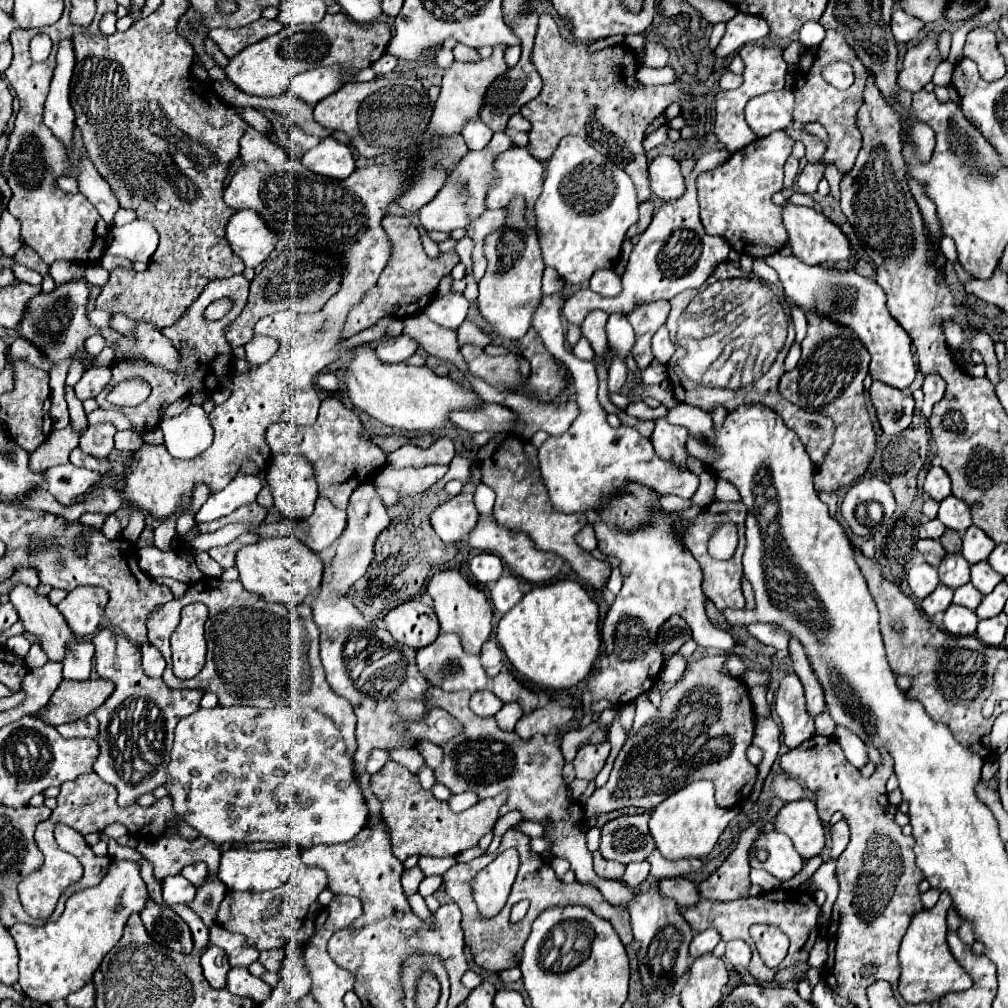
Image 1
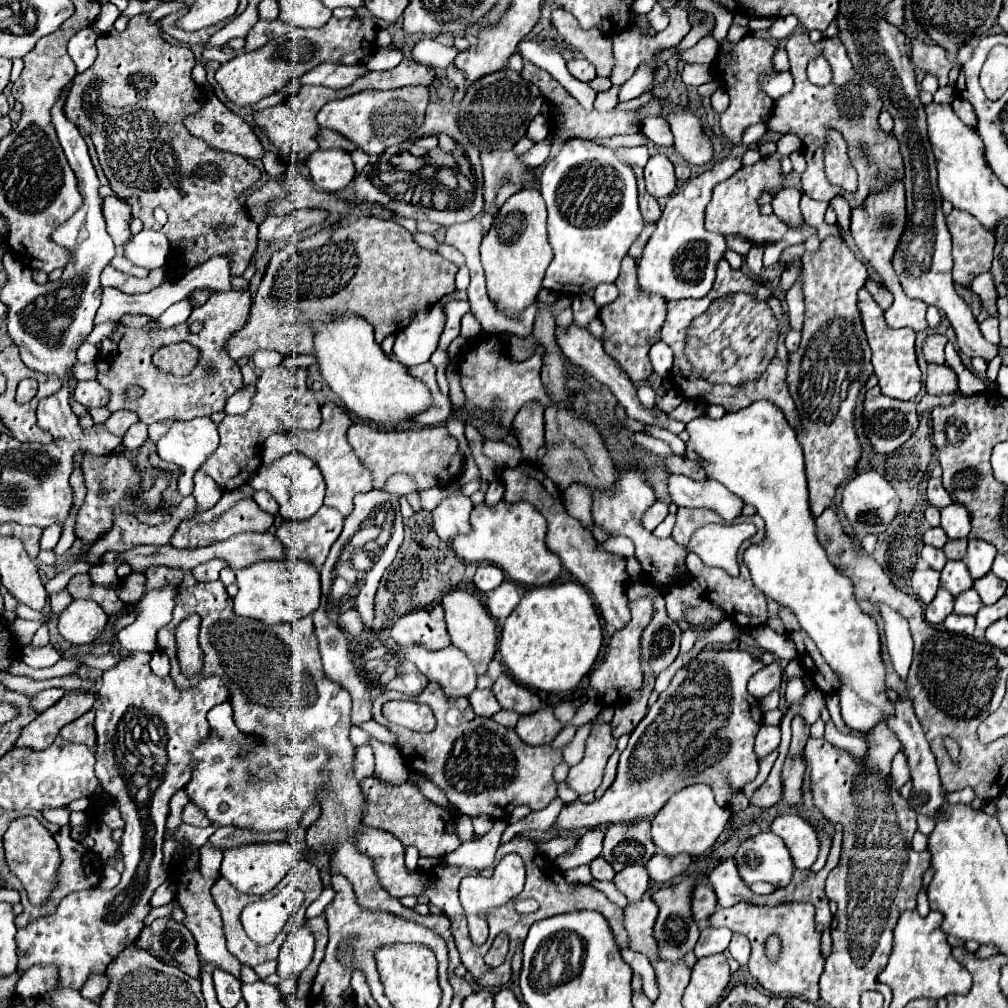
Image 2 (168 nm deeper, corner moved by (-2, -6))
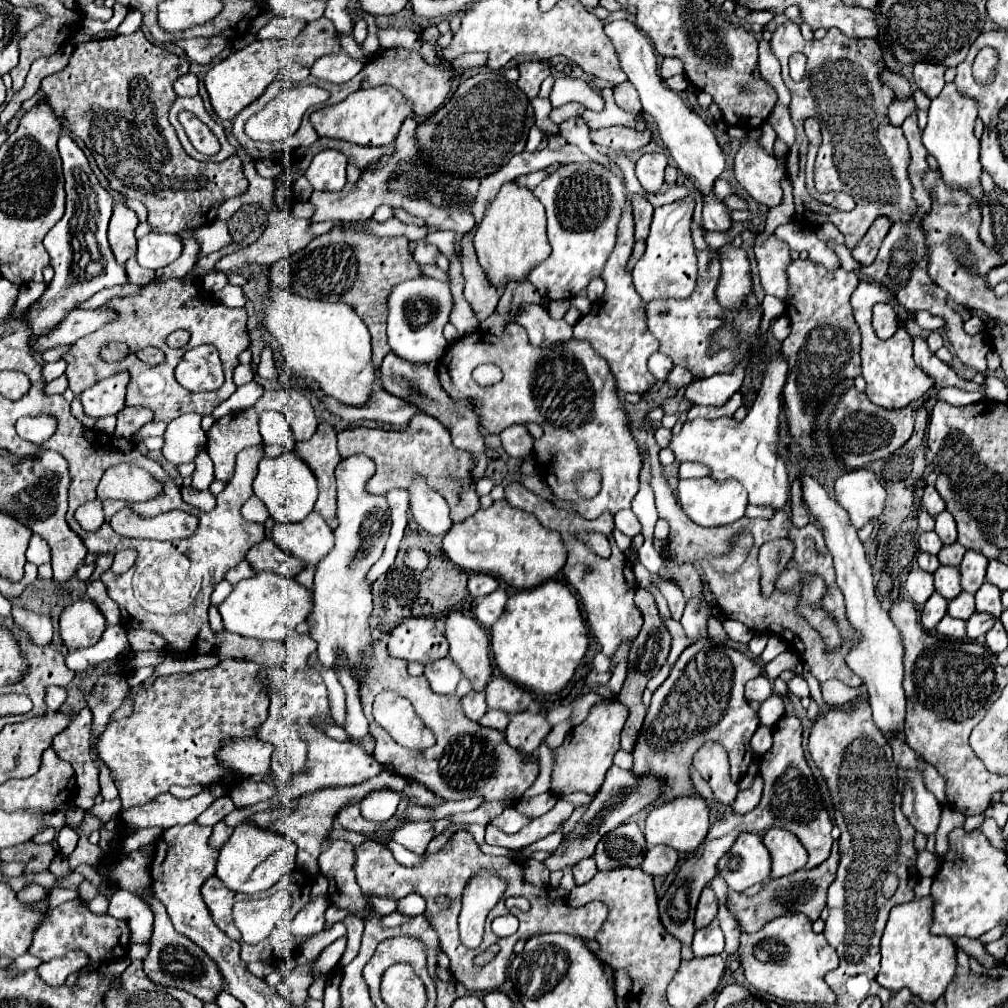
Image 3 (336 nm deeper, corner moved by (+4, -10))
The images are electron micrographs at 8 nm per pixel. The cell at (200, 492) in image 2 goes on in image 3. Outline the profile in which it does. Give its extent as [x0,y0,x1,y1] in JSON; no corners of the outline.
[191,449,213,491]

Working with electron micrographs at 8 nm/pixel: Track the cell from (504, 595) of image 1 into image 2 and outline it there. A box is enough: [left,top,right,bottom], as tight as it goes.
[487,581,519,621]

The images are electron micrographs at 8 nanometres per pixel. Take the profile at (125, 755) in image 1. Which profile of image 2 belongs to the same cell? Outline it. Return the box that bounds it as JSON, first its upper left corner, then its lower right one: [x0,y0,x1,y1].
[17,653,229,989]

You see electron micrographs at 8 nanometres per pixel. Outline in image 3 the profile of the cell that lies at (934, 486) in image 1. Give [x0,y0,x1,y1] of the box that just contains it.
[923,485,945,517]

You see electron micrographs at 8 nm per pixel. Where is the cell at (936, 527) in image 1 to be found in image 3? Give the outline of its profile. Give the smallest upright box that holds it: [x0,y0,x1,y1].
[919,531,943,555]

